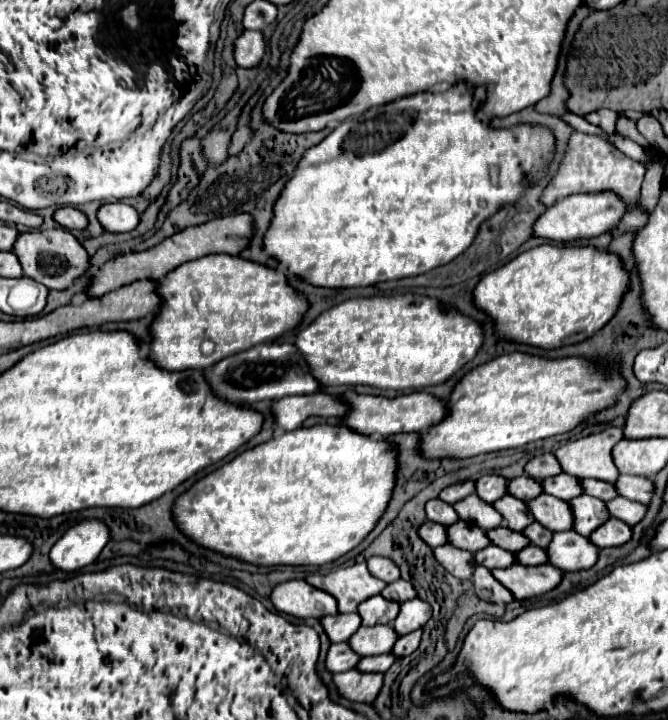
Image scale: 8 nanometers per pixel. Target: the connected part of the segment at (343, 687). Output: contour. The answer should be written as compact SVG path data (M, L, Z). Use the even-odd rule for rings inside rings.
M358 669L336 673L334 683L338 691L350 701L374 703L384 685L384 673L360 673Z

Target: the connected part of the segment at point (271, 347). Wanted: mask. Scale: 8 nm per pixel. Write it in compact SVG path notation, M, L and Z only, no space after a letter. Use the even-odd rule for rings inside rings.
M264 343L226 357L206 373L206 379L210 381L216 395L234 403L256 403L288 395L308 395L316 393L322 387L320 381L312 377L312 369L308 369L304 355L296 349L294 343Z

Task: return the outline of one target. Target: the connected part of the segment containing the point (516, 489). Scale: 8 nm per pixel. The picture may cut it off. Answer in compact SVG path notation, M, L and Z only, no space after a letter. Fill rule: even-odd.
M522 475L508 483L508 493L522 501L530 501L532 497L538 497L542 493L542 489L540 489L540 483L536 483L536 479Z

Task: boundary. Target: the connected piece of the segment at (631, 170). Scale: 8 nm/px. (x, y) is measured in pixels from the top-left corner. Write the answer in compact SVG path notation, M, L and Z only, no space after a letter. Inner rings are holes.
M574 133L570 137L568 151L560 165L560 171L554 175L554 179L546 187L542 201L544 205L552 205L556 199L568 197L574 193L592 193L592 191L612 189L620 197L632 203L632 201L638 201L644 173L646 173L646 163L632 161L608 141L594 137L594 135L586 135L586 133Z

